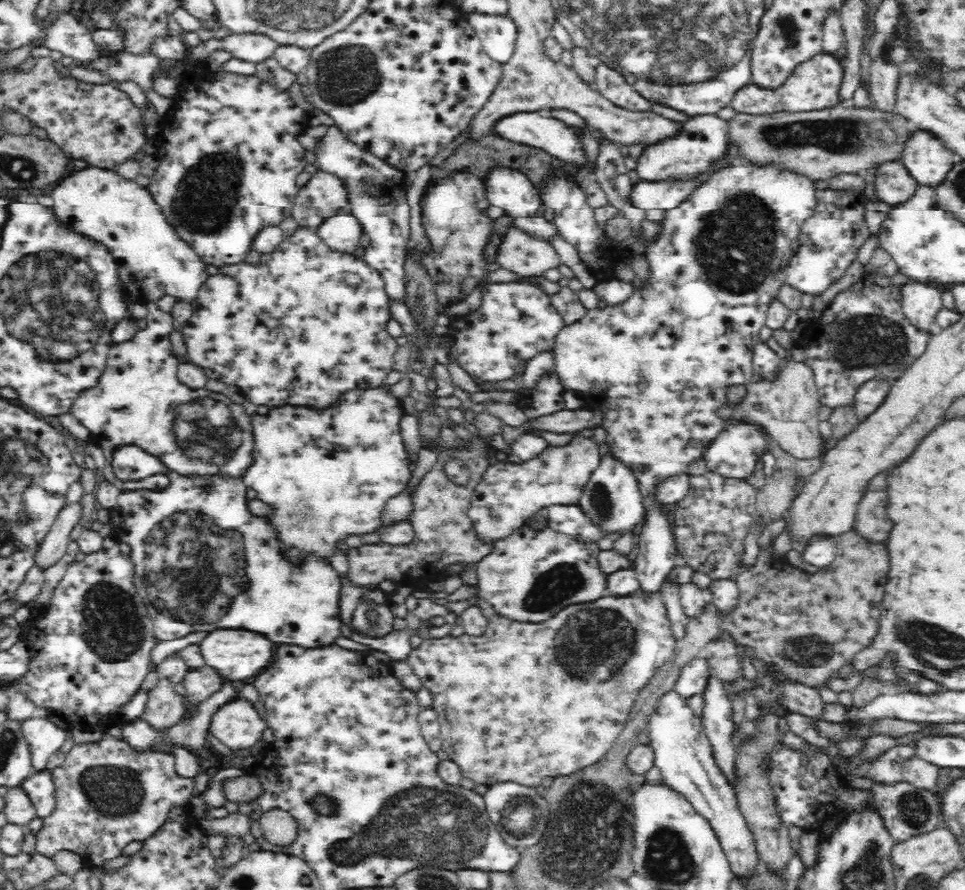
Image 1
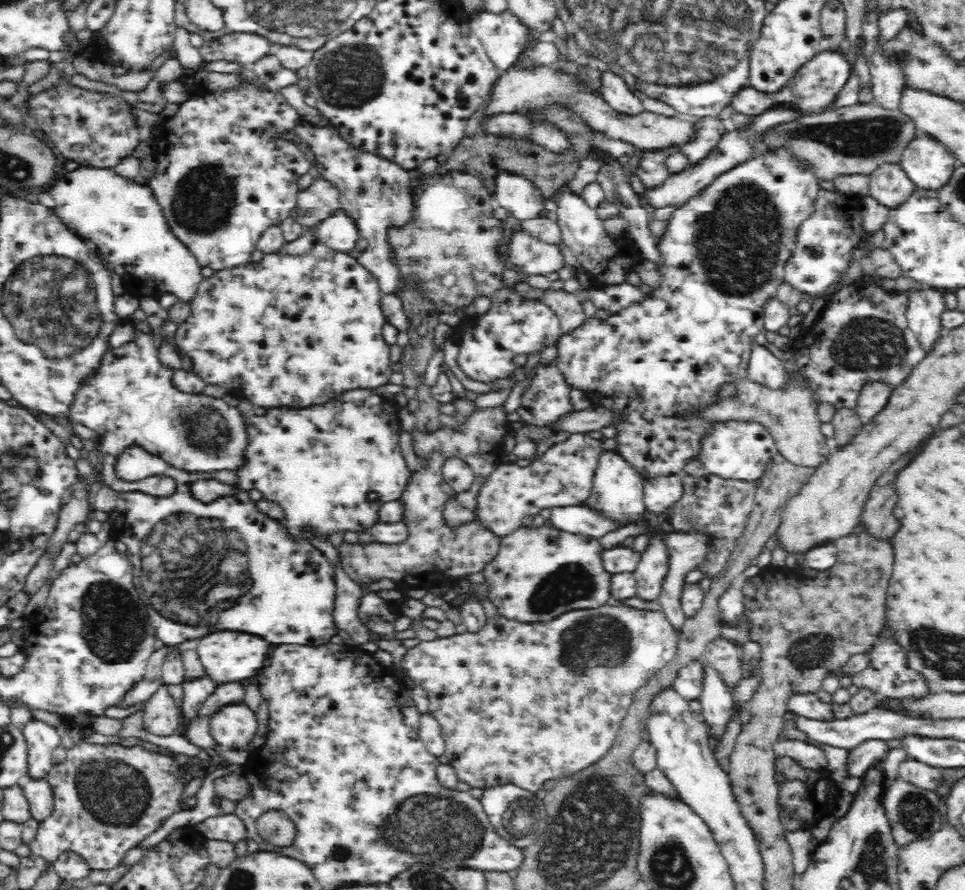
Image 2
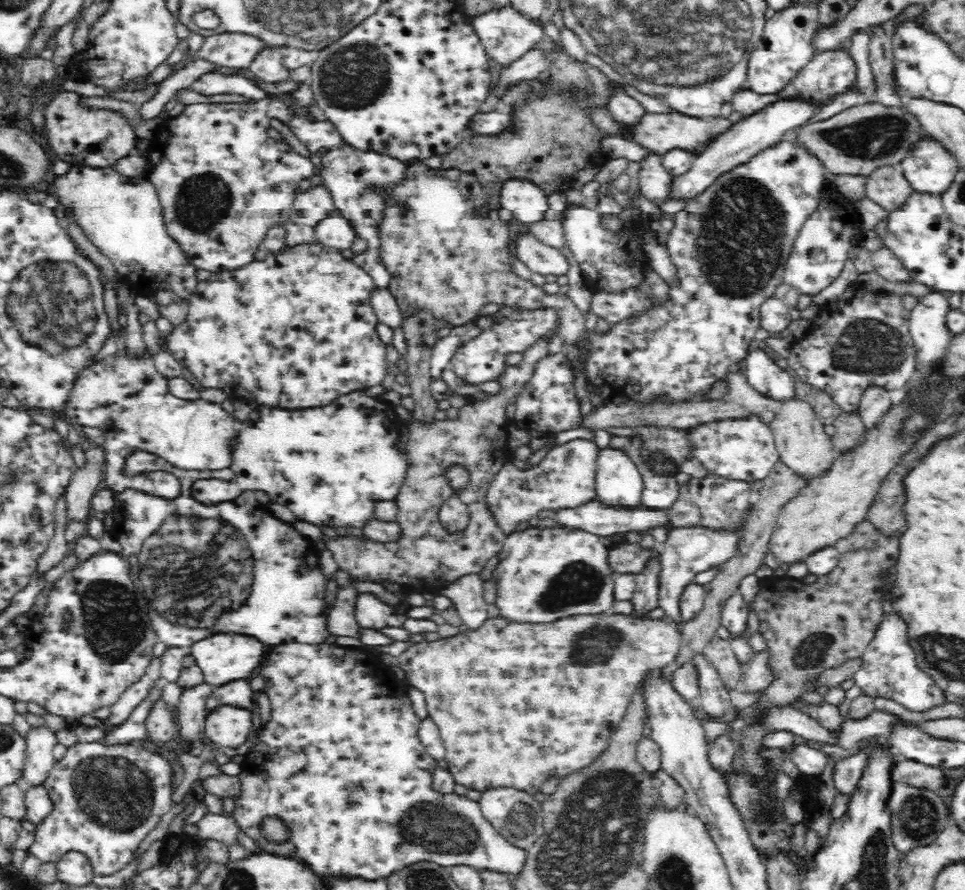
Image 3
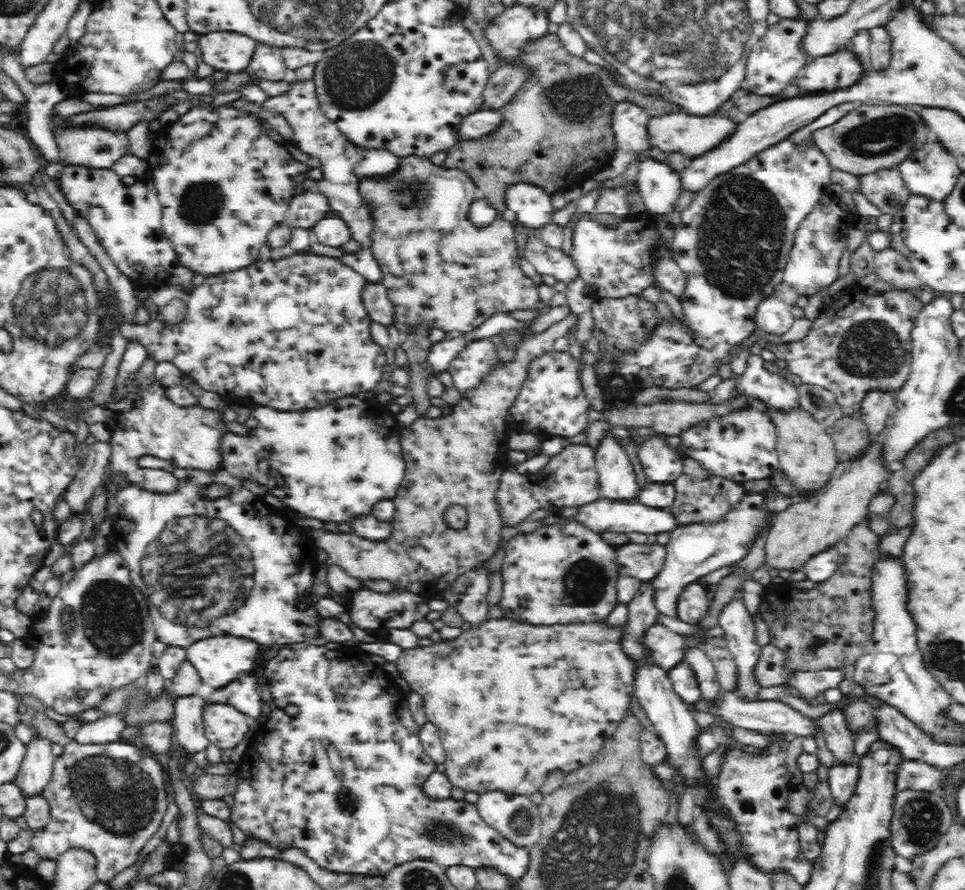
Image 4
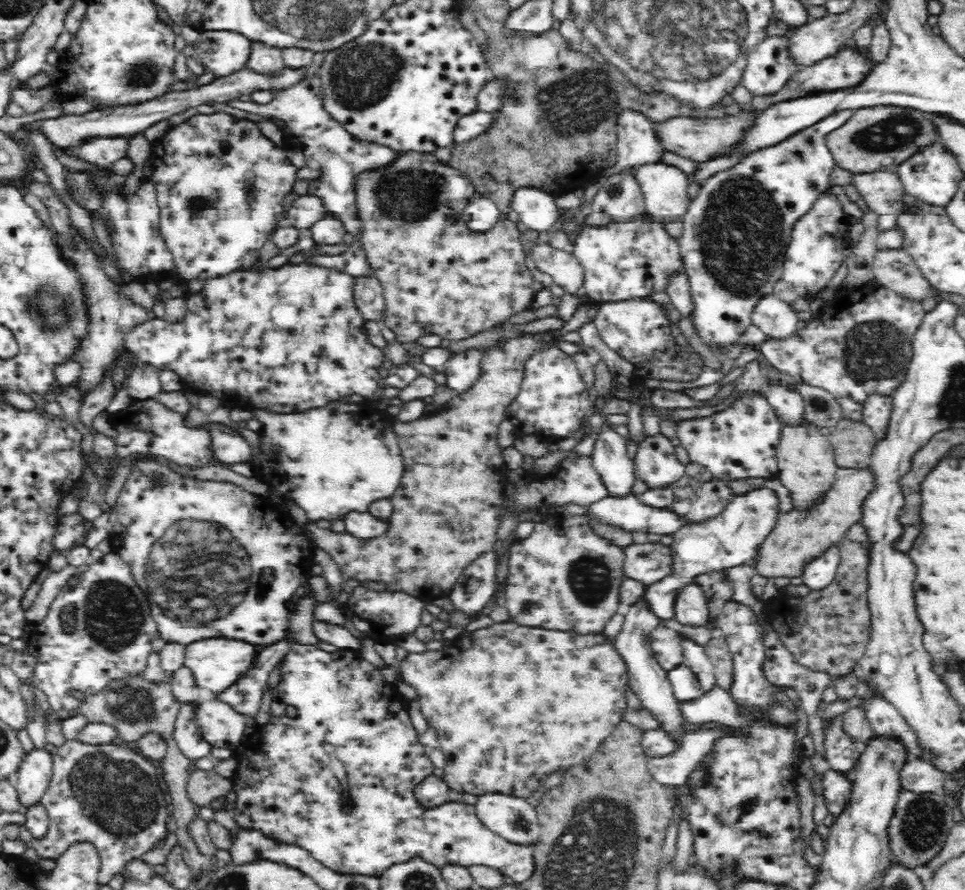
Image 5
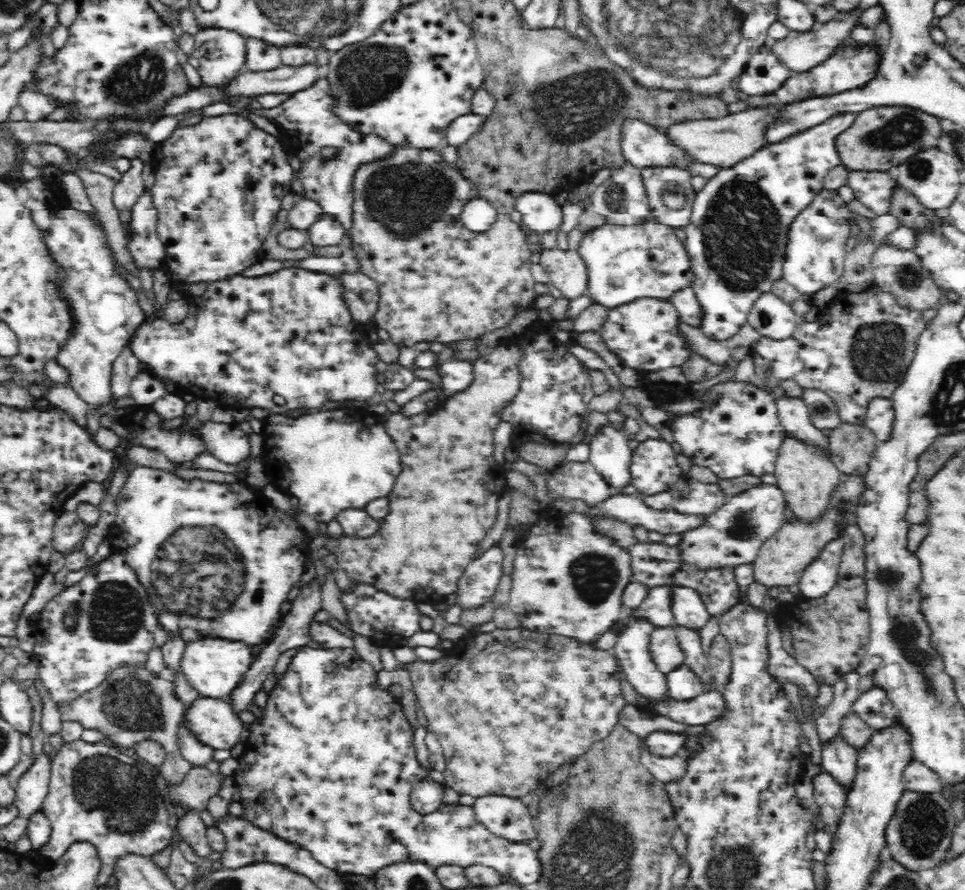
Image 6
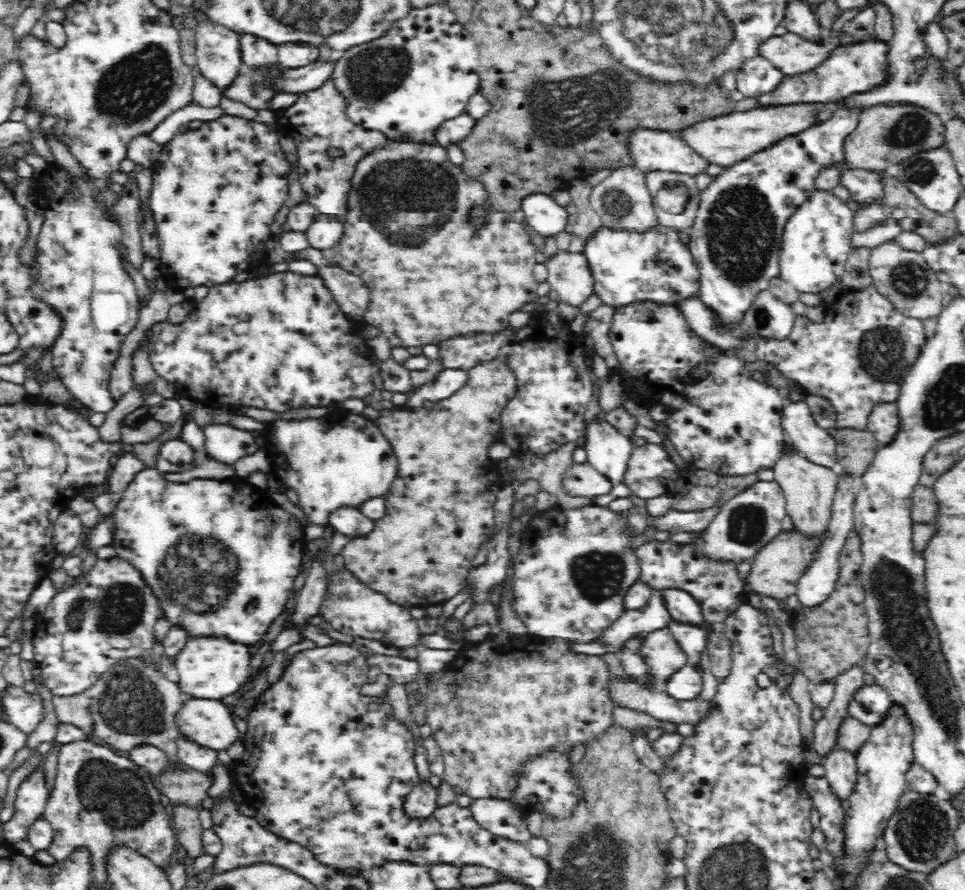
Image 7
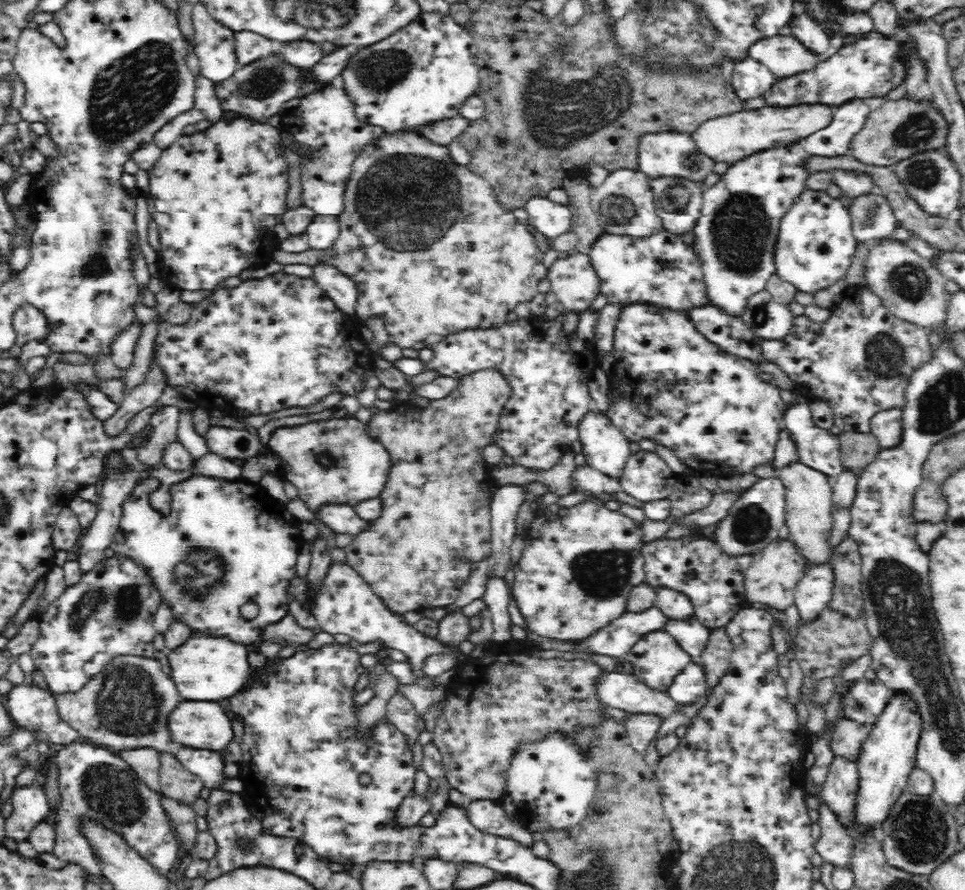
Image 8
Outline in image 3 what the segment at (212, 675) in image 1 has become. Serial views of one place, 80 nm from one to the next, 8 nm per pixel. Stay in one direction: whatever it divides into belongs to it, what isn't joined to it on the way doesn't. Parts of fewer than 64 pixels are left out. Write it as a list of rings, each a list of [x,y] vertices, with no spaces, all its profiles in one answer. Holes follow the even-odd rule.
[[[205,681],[198,686],[186,688],[182,691],[180,702],[174,707],[177,713],[177,722],[181,728],[180,737],[190,745],[199,745],[207,740],[205,737],[205,718],[206,718],[206,702],[215,690],[215,686]]]

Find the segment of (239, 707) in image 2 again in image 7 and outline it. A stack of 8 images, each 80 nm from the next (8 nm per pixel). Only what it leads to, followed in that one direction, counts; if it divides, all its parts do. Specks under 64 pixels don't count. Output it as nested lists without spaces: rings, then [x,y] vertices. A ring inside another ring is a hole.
[[[190,698],[184,701],[184,706],[186,708],[177,716],[182,735],[216,752],[226,751],[238,740],[240,732],[232,712],[221,700]]]

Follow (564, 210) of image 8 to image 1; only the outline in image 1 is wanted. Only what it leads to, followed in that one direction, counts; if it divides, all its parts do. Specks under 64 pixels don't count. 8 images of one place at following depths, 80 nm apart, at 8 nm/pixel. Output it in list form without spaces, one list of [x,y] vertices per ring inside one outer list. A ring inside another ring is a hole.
[[[492,165],[483,182],[488,205],[500,208],[514,219],[535,216],[542,207],[538,188],[518,169]]]

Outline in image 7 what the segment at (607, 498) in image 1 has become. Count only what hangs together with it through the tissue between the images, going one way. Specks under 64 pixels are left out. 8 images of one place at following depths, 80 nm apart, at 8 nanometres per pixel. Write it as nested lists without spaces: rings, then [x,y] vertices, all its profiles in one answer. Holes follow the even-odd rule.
[[[598,417],[585,426],[584,436],[587,439],[583,449],[591,466],[613,485],[624,483],[634,448],[631,438]]]

